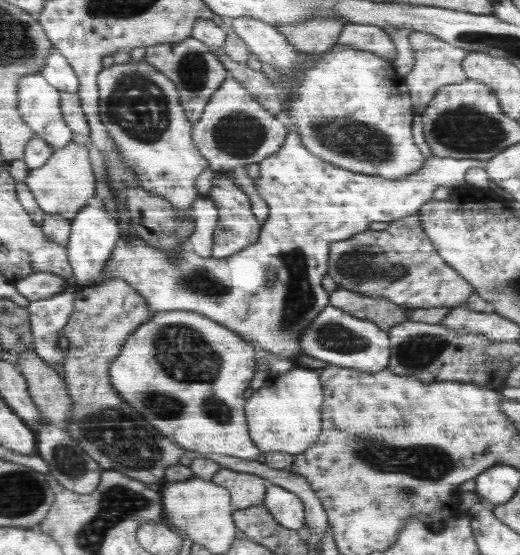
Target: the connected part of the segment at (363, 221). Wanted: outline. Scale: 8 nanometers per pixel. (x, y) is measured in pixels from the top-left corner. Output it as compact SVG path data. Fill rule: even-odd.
M290 132L280 153L266 158L264 162L260 162L258 165L260 169L259 178L257 178L257 180L255 179L254 183L256 184L259 195L265 200L265 203L268 203L268 218L263 222L263 229L260 231L260 237L257 243L229 257L203 258L195 254L189 245L182 249L157 248L153 247L151 243L144 241L144 239L136 237L136 233L134 233L132 237L126 235L126 239L121 238L116 241L115 249L108 259L100 279L92 281L92 283L87 286L99 286L101 282L107 282L108 279L121 278L144 297L145 303L150 307L151 314L157 314L160 313L160 311L194 311L195 313L200 313L201 315L209 316L209 319L216 320L217 323L224 324L225 327L233 328L233 331L237 331L244 340L248 340L248 343L265 349L265 351L269 353L269 357L273 359L288 359L295 362L299 356L304 355L303 347L300 347L300 335L304 334L304 331L312 325L313 321L321 315L321 311L323 311L331 301L331 296L328 294L328 291L325 291L323 288L323 279L328 275L328 259L332 243L349 239L352 235L369 230L369 225L375 223L375 221L391 222L417 214L419 209L432 199L433 191L435 191L437 187L443 185L443 187L448 187L452 190L462 187L465 185L464 177L468 173L468 169L485 168L486 162L475 159L452 159L436 156L426 157L423 169L417 170L415 174L409 174L407 178L382 178L381 176L362 174L361 172L354 172L326 163L308 151L297 132Z

